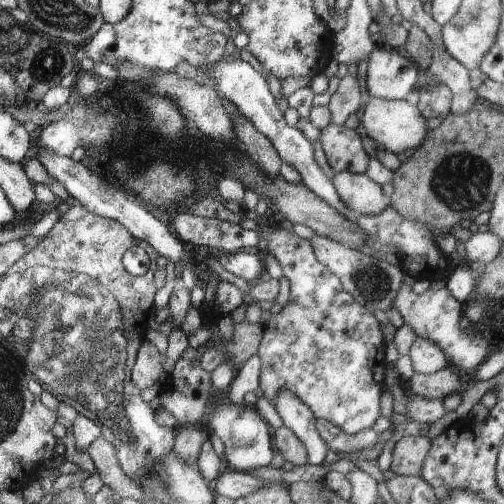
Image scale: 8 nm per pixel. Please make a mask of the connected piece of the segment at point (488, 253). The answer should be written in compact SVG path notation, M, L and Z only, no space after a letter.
M489 230L473 234L464 246L467 263L481 267L497 258L503 247L503 240Z

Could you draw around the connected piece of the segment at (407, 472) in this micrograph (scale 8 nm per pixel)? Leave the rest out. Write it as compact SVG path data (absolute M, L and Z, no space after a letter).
M427 436L402 437L394 446L390 470L397 475L420 477L423 460L432 447L430 441Z

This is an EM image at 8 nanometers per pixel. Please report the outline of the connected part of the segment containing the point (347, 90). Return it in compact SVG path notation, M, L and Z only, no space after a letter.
M349 73L340 79L339 87L332 94L328 110L331 112L331 123L333 125L344 126L350 114L356 113L360 108L360 85L357 78L353 78Z

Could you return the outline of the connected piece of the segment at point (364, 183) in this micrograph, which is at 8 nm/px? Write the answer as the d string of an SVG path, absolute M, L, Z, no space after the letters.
M348 171L336 173L333 183L336 185L337 192L350 210L363 215L379 215L385 208L390 207L391 198L384 195L384 191L377 182L370 180L365 174L359 175Z

